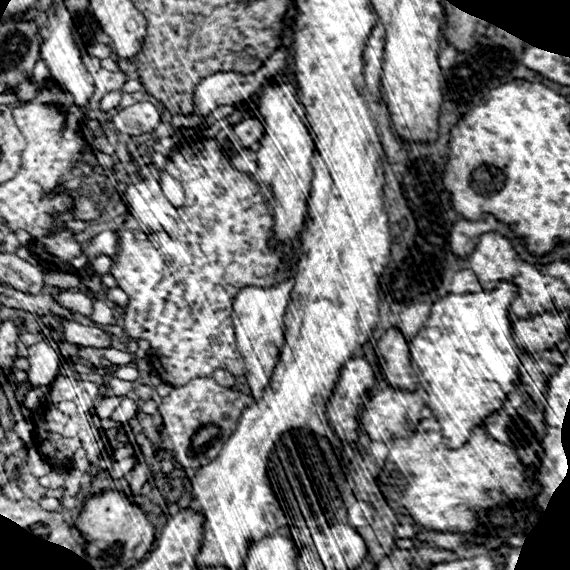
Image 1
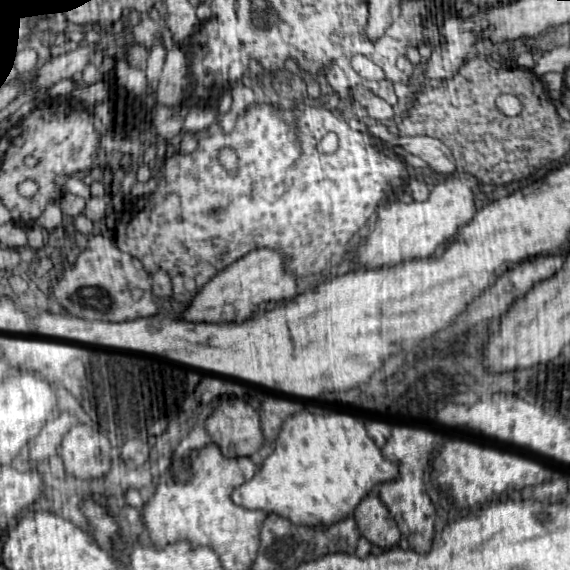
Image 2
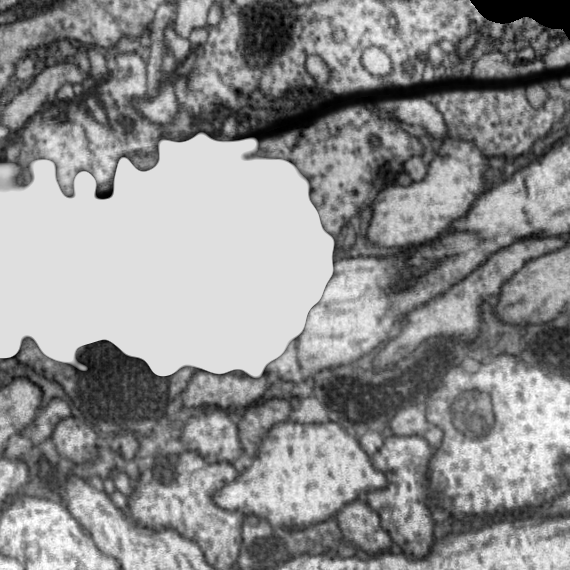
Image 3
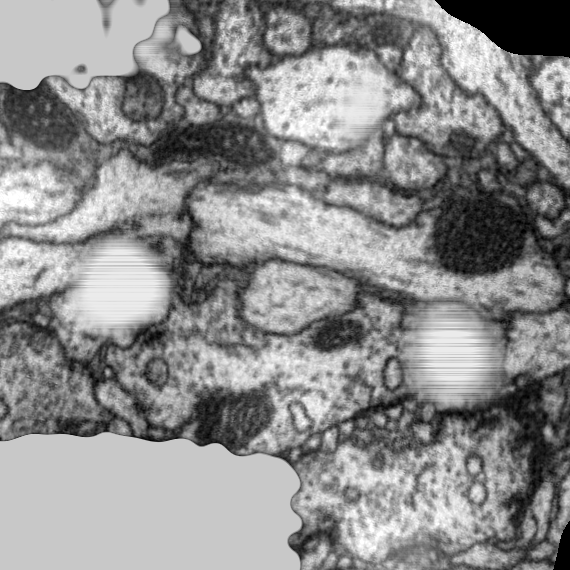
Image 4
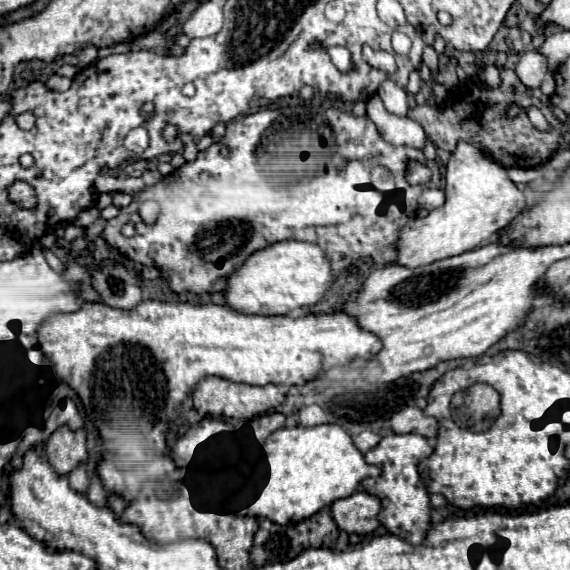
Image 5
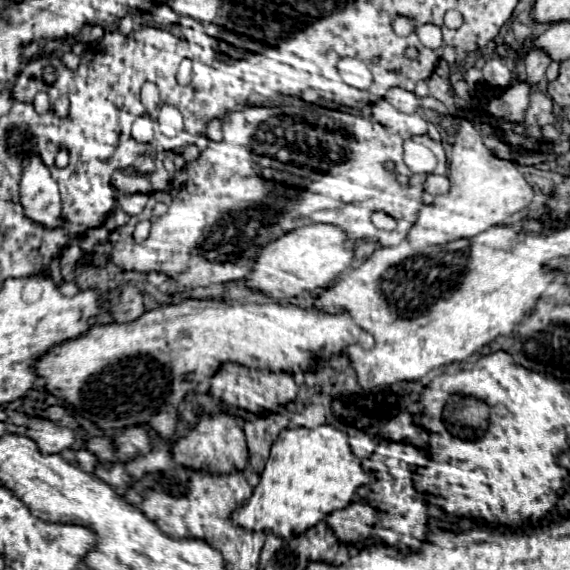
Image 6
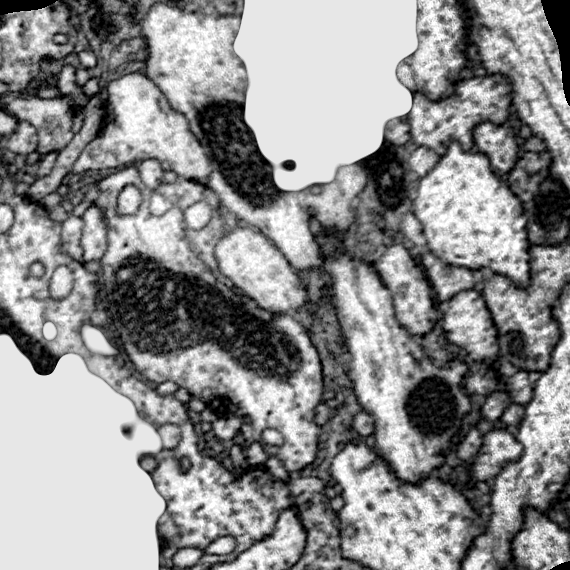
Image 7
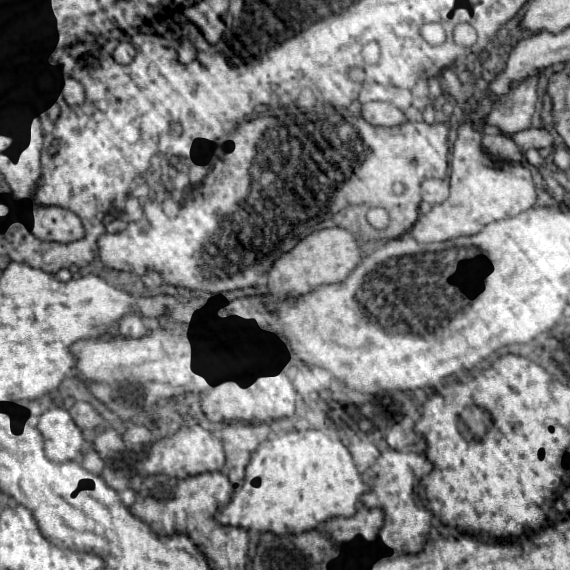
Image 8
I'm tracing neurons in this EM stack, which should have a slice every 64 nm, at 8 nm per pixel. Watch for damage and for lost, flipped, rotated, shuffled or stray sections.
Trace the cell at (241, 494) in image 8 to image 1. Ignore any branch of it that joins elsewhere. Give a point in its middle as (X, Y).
(466, 359)

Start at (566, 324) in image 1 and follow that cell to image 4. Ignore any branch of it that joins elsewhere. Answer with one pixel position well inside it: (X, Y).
(287, 32)

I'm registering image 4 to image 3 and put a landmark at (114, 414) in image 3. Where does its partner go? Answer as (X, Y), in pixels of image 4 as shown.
(496, 207)

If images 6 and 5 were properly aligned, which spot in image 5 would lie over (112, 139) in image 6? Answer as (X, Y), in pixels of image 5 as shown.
(102, 148)

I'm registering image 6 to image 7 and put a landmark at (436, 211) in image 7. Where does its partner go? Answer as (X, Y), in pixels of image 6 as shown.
(315, 447)

